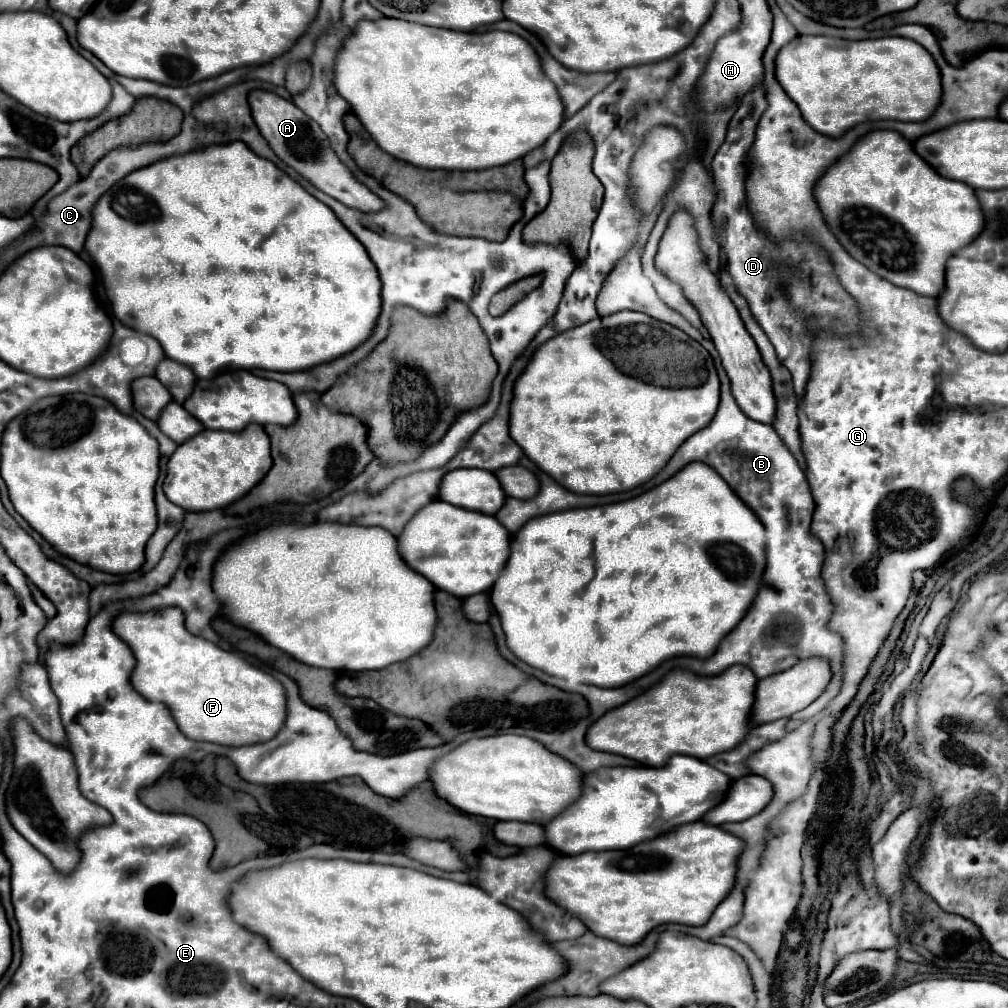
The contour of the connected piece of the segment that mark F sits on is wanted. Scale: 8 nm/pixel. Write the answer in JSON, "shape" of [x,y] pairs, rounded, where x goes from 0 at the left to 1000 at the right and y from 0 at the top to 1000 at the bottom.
{"shape":[[[161,602],[145,608],[121,606],[113,612],[111,626],[123,634],[135,652],[135,662],[129,670],[131,682],[147,695],[163,697],[177,723],[190,735],[206,735],[224,741],[240,741],[266,735],[282,719],[282,682],[270,670],[244,658],[238,650],[222,646],[212,638],[190,630],[183,622],[183,608],[177,602]]]}

